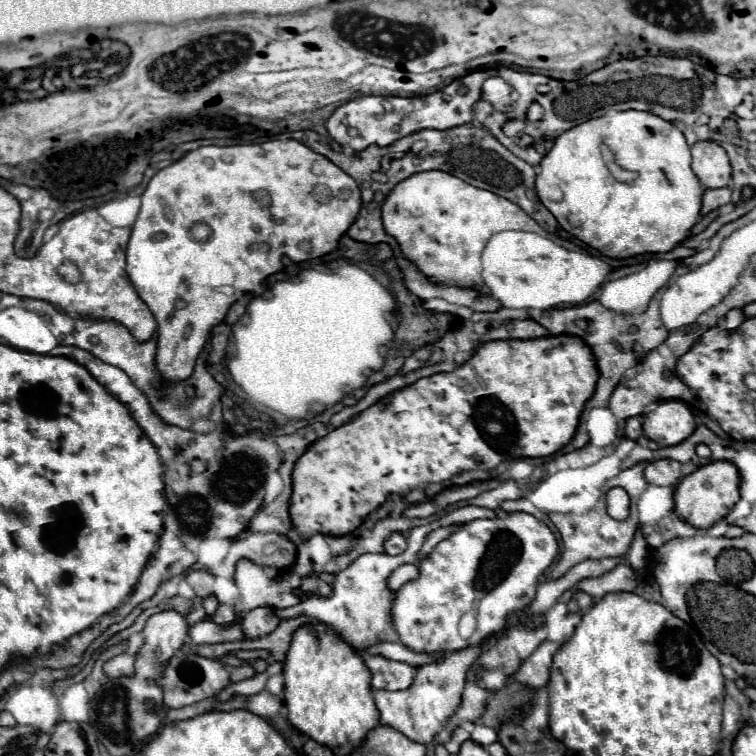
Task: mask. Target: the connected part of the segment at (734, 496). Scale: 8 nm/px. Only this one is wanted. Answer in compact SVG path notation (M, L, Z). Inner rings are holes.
M714 460L696 468L692 474L680 480L674 492L674 510L680 518L690 522L696 528L708 530L712 524L722 520L730 508L740 500L740 474L736 466L728 460Z

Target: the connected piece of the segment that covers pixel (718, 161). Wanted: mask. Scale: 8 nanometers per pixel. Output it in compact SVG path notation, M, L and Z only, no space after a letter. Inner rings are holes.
M702 140L692 146L692 170L706 188L722 188L730 184L728 154L712 140Z

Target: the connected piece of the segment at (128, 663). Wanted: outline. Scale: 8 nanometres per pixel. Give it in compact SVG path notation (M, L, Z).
M126 652L118 654L104 664L104 674L112 680L116 680L120 676L132 676L134 674L134 660L136 660L134 654L126 654Z

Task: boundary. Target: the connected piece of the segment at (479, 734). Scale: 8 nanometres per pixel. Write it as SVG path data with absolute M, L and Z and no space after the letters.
M474 724L474 732L472 732L470 738L472 738L474 742L478 742L480 746L488 746L488 744L492 744L492 742L498 740L498 734L496 734L496 730L490 728L490 726Z

